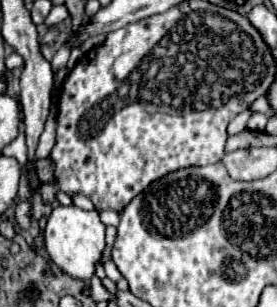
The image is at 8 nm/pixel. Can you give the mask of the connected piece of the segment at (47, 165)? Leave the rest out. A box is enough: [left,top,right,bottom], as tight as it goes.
[37,157,55,183]

